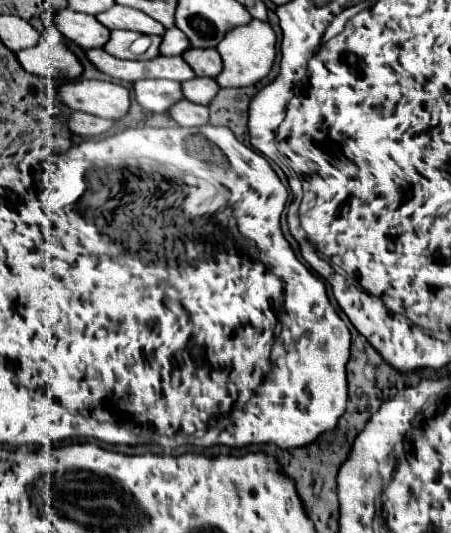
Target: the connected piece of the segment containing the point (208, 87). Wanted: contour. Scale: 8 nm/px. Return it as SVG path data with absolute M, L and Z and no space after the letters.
M195 77L191 81L183 81L181 91L185 99L199 105L207 105L215 97L215 91L219 91L219 85L215 85L215 79Z

